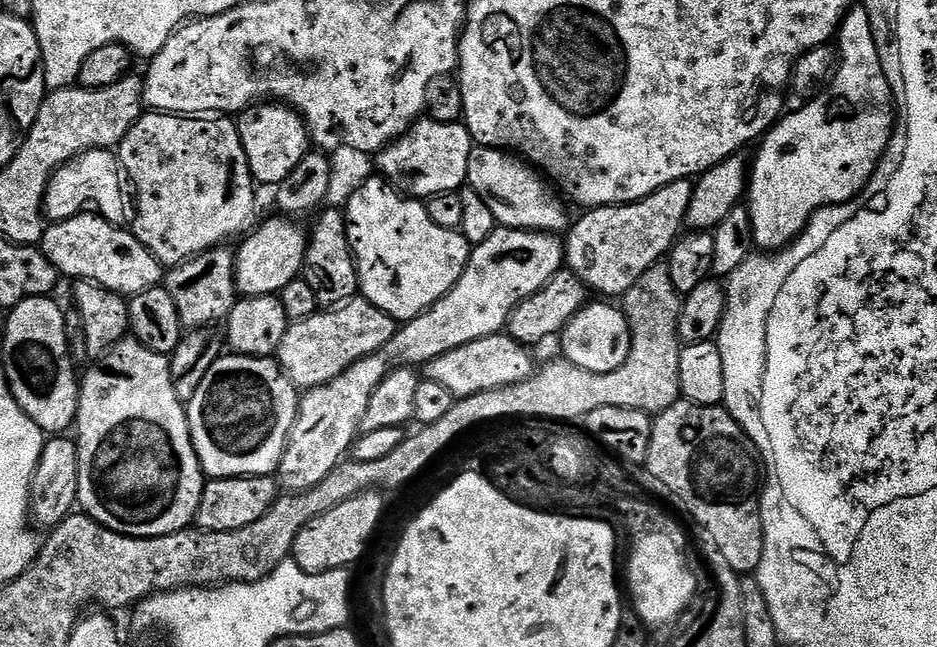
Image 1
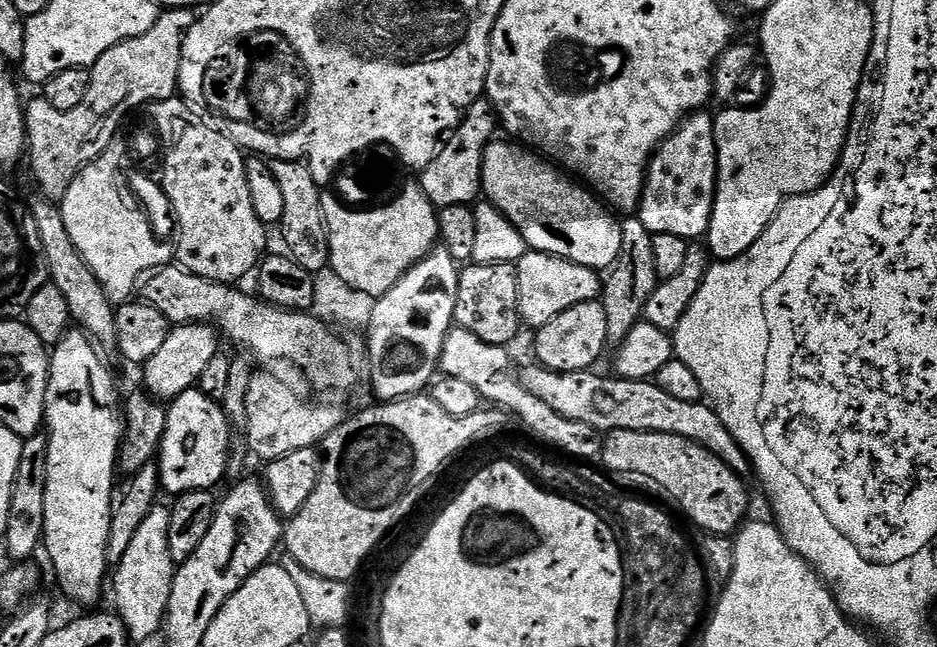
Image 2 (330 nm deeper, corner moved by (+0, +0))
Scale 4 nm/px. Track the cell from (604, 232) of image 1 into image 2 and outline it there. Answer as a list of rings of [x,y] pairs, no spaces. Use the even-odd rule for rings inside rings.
[[[527,251],[515,265],[518,278],[518,310],[520,319],[532,330],[546,326],[562,310],[570,310],[570,306],[578,306],[582,302],[600,300],[602,296],[602,276],[590,266],[578,266],[578,262],[570,262],[566,258],[558,258],[554,254]]]

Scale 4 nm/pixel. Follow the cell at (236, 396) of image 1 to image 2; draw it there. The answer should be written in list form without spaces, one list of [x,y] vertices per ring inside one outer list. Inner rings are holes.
[[[194,387],[178,394],[167,409],[166,430],[160,439],[158,453],[161,489],[171,494],[215,489],[215,484],[228,472],[228,451],[232,448],[234,432],[224,413],[223,403],[212,400],[199,387]]]

